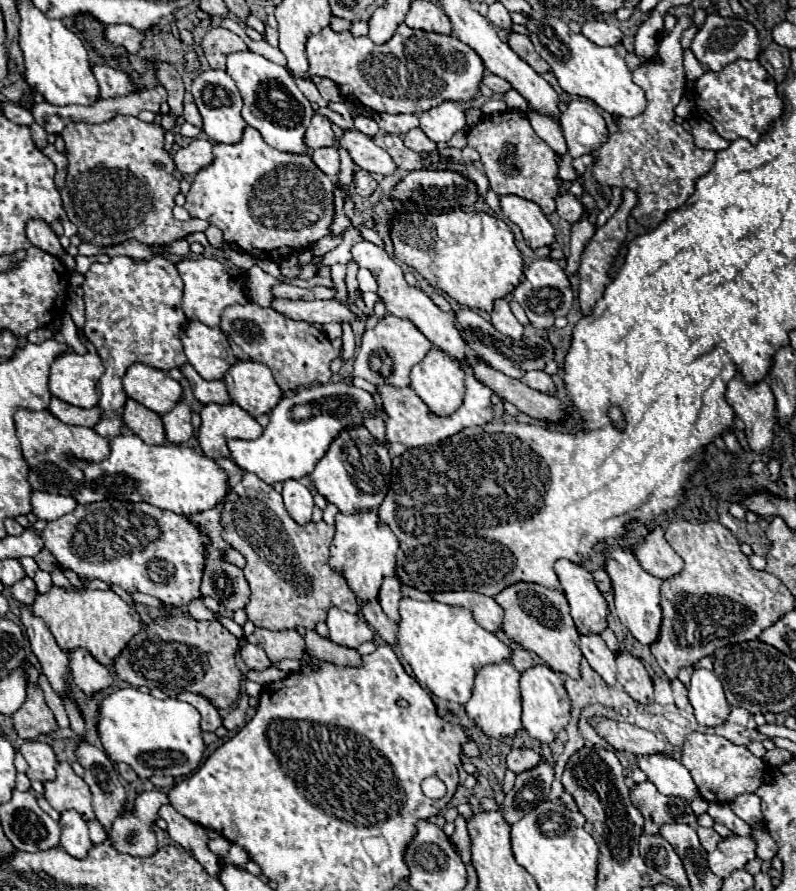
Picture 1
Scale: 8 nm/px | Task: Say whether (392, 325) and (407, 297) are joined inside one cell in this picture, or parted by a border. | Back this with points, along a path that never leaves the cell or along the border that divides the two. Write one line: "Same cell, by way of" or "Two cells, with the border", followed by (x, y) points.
Two cells, with the border (387, 313), (411, 320), (414, 326), (432, 342), (433, 347)

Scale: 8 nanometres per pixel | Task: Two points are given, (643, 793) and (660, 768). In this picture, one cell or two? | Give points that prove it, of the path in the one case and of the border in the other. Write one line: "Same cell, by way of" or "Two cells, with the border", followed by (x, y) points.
Two cells, with the border (647, 779), (651, 780), (662, 794), (677, 796), (690, 801)

